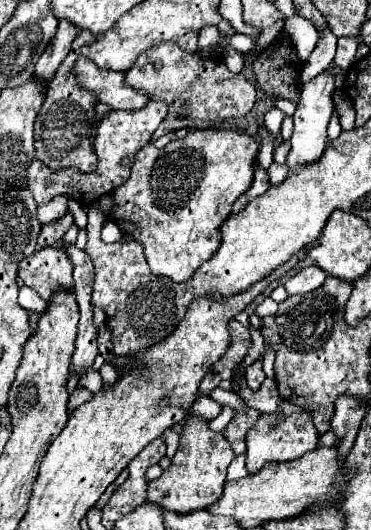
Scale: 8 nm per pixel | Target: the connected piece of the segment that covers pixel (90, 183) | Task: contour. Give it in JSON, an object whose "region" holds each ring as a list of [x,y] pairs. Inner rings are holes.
{"region":[[[151,100],[143,110],[127,112],[127,110],[113,110],[99,122],[99,132],[95,138],[95,154],[99,158],[99,166],[91,174],[83,174],[79,170],[59,170],[53,172],[43,162],[35,160],[29,166],[27,174],[27,188],[33,192],[33,198],[37,204],[47,204],[55,194],[69,194],[73,200],[77,200],[81,206],[91,206],[101,198],[103,194],[111,194],[117,186],[121,186],[131,172],[131,162],[135,162],[137,150],[141,150],[157,130],[157,126],[167,116],[167,104]]]}

